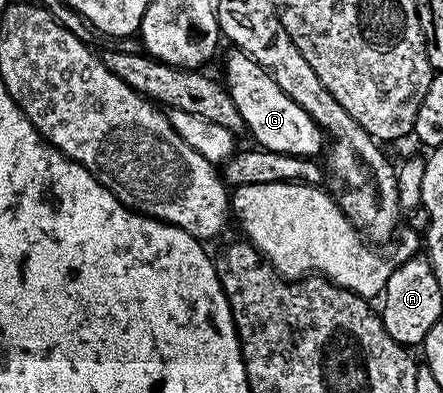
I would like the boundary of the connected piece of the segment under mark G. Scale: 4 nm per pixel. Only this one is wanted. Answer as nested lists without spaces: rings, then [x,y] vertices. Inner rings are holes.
[[[238,49],[228,52],[225,86],[233,105],[237,105],[237,113],[241,113],[246,134],[251,134],[264,151],[304,157],[322,156],[325,151],[323,128],[317,126],[313,117],[309,117],[309,113],[305,113],[305,109],[301,109],[301,105],[297,105],[297,101],[293,101],[277,81],[273,81],[273,77],[269,77],[267,70],[257,65],[257,61]]]

